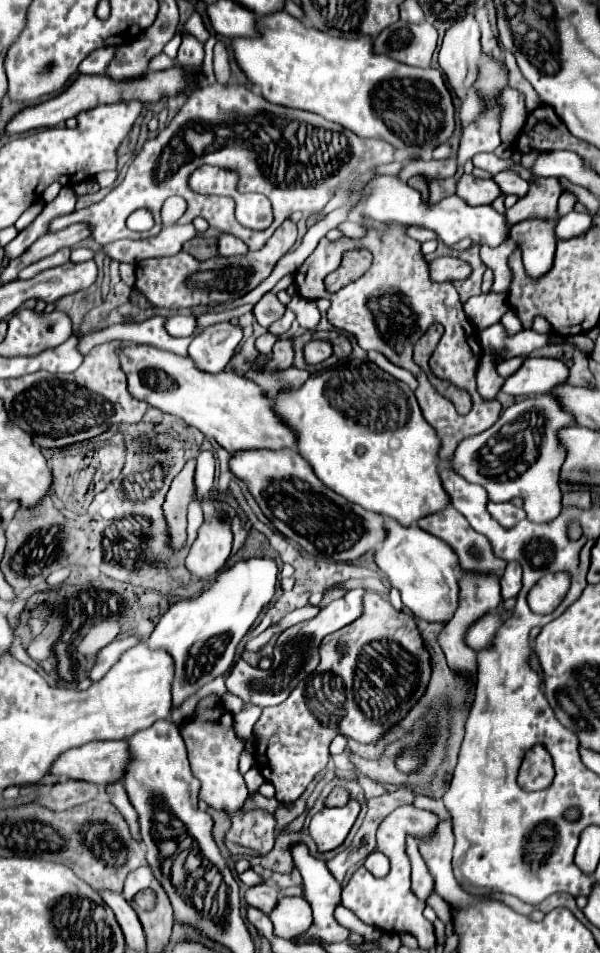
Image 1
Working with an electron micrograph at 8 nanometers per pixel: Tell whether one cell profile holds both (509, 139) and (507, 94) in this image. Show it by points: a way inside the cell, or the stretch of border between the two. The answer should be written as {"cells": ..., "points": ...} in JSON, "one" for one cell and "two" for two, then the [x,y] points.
{"cells":"one","points":[[513,117]]}

